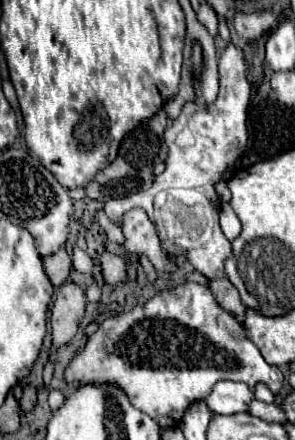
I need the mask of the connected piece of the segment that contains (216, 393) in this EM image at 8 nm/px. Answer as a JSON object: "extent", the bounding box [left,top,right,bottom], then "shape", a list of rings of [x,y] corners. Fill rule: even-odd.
{"extent":[205,381,253,415],"shape":[[[219,381],[205,403],[211,407],[213,413],[233,415],[243,413],[249,409],[253,401],[253,391],[247,383],[241,381]]]}

